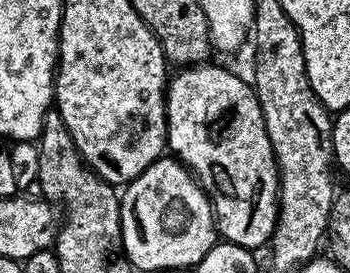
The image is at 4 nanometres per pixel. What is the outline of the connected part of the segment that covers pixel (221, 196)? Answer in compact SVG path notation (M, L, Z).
M200 64L198 66L189 66L178 71L179 74L170 79L167 84L167 145L166 149L178 161L182 162L188 170L195 176L207 197L211 200L211 208L215 212L215 225L222 241L232 242L238 246L244 246L252 252L258 251L258 246L266 247L271 241L275 231L275 222L279 218L279 168L275 165L275 153L269 144L269 136L265 128L265 120L261 112L259 97L255 95L254 85L243 78L238 78L231 70L226 70L223 66L211 66L212 64Z

